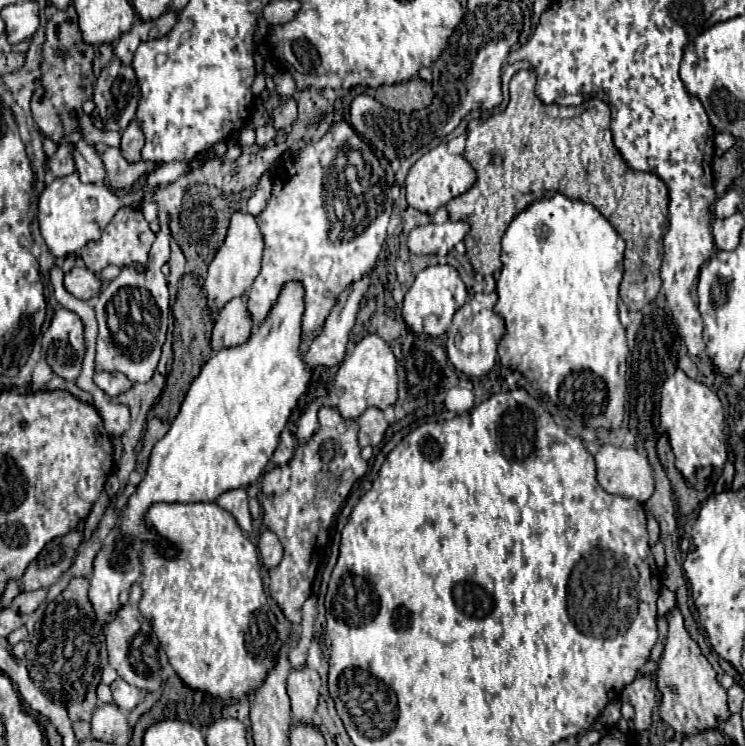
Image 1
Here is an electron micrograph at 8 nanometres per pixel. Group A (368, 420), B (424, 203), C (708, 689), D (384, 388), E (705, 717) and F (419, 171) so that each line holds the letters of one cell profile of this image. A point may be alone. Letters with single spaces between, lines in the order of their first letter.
A
B F
C E
D

